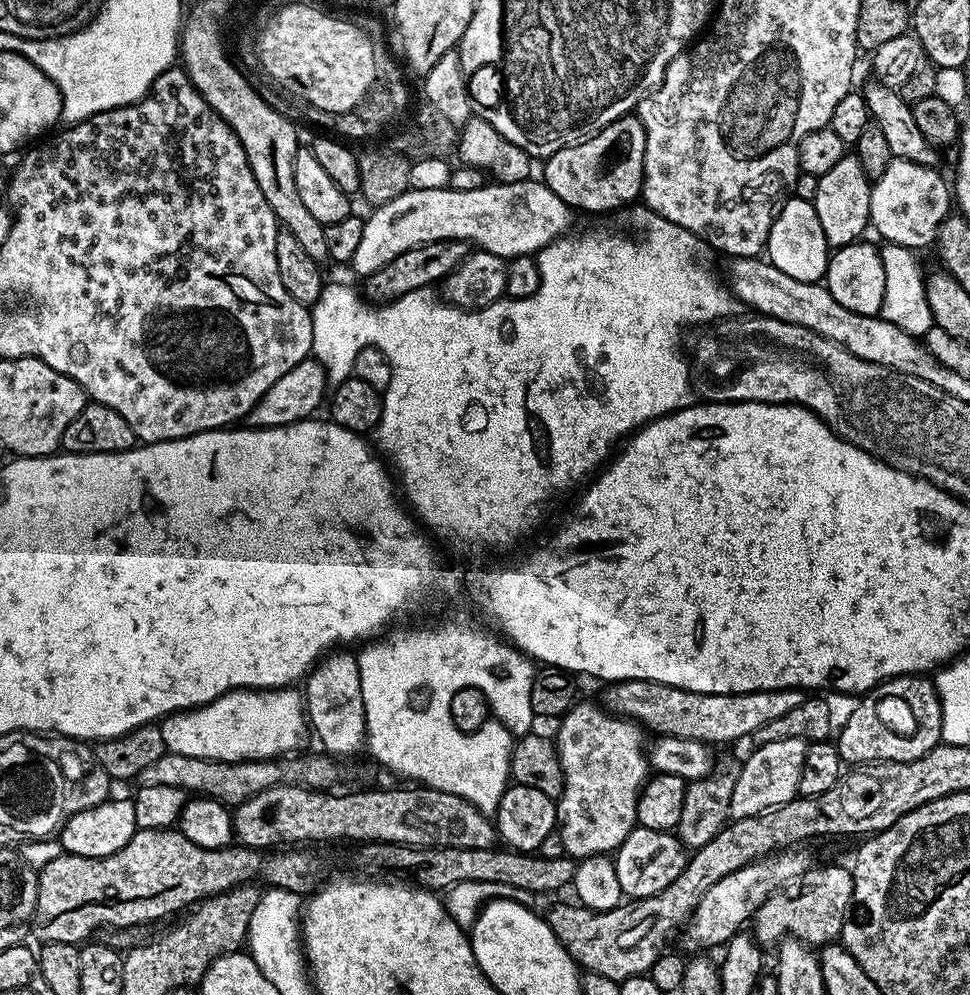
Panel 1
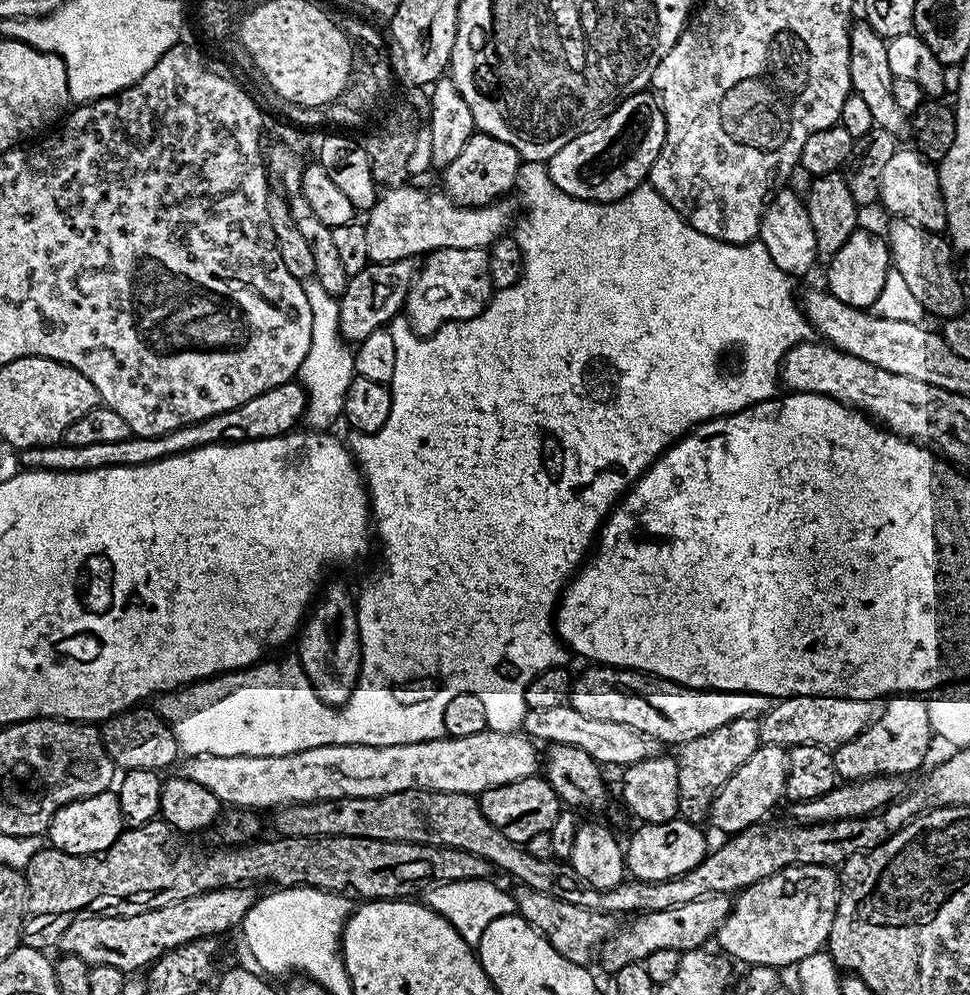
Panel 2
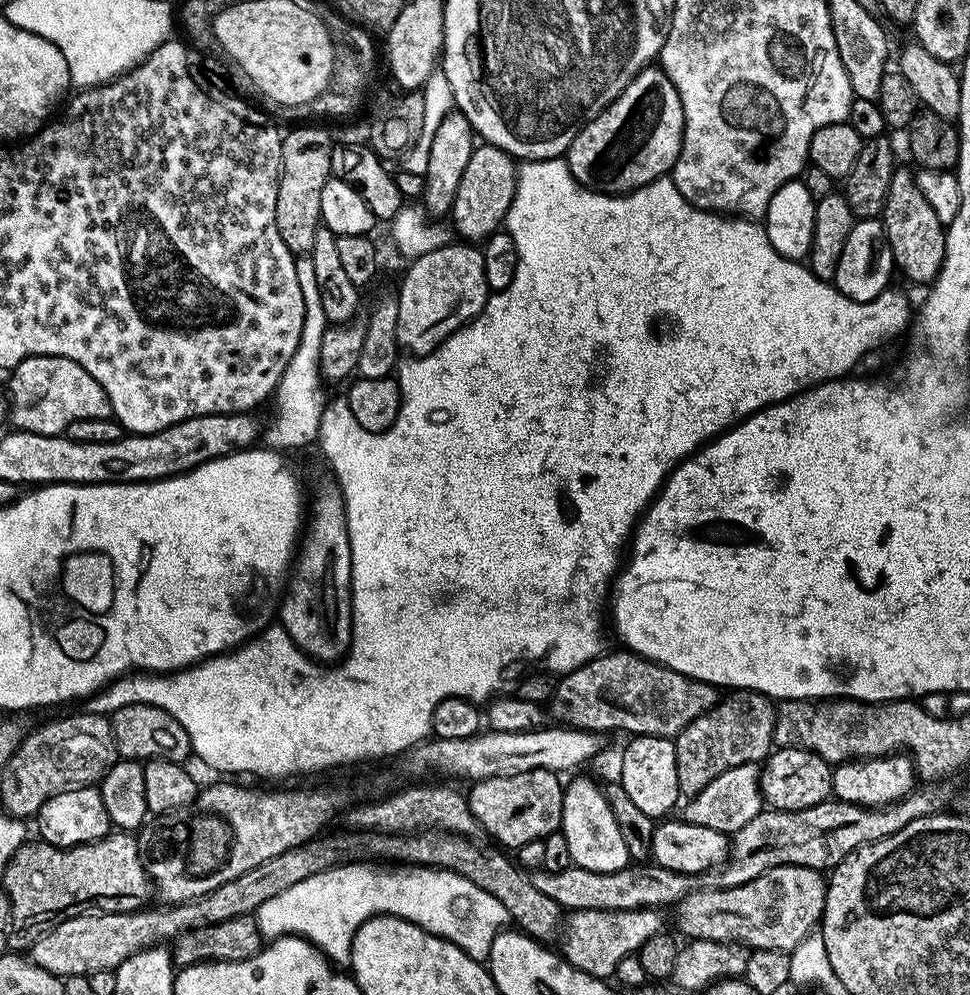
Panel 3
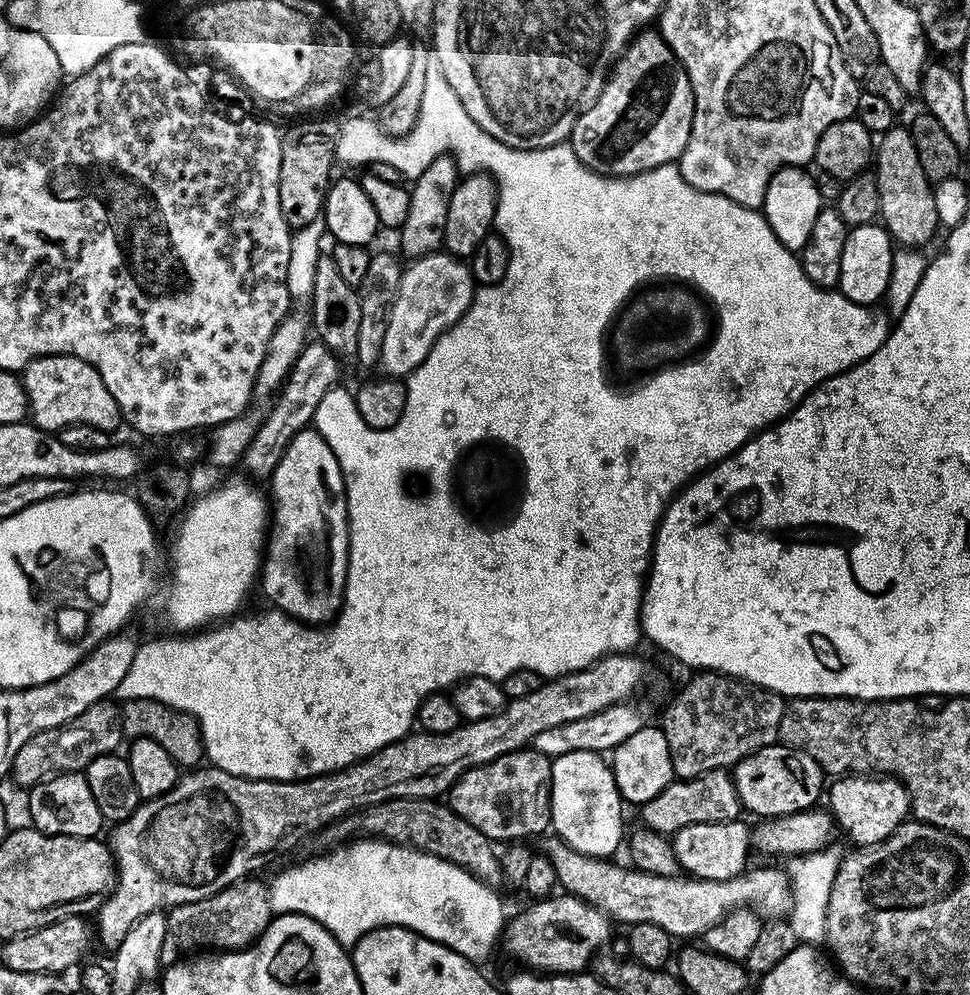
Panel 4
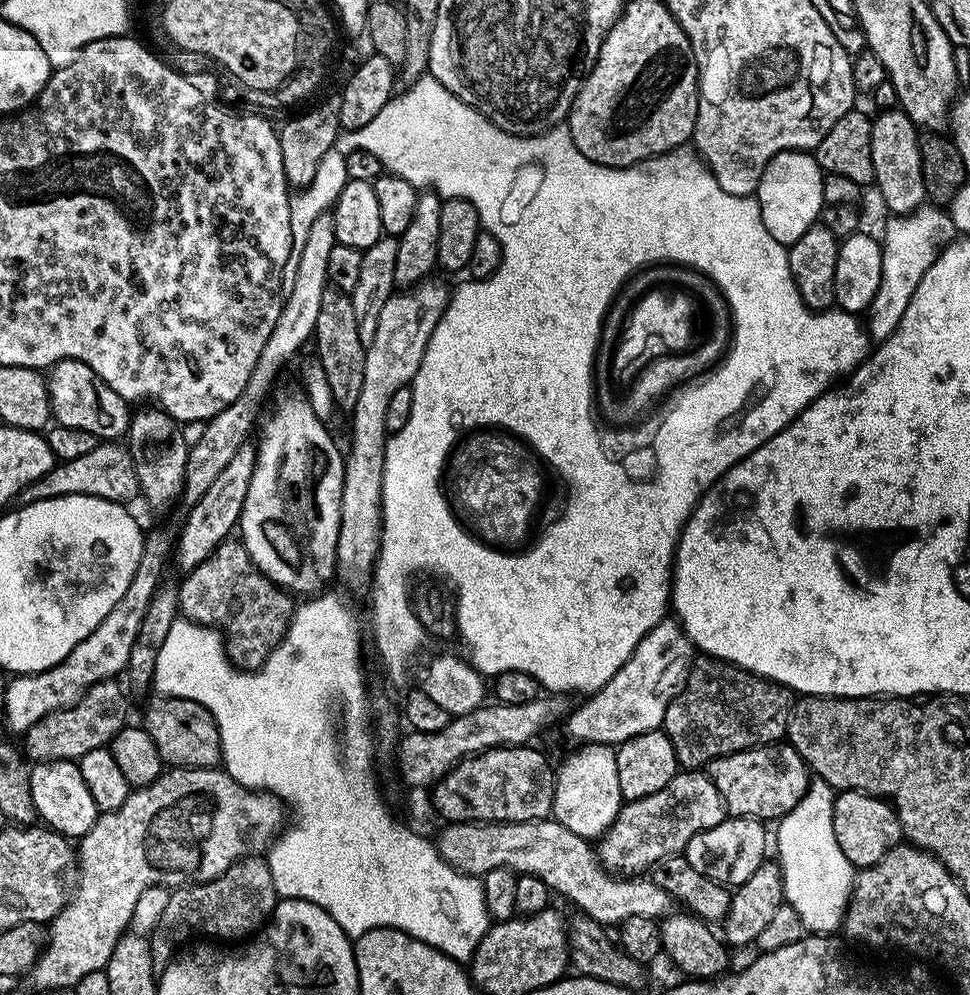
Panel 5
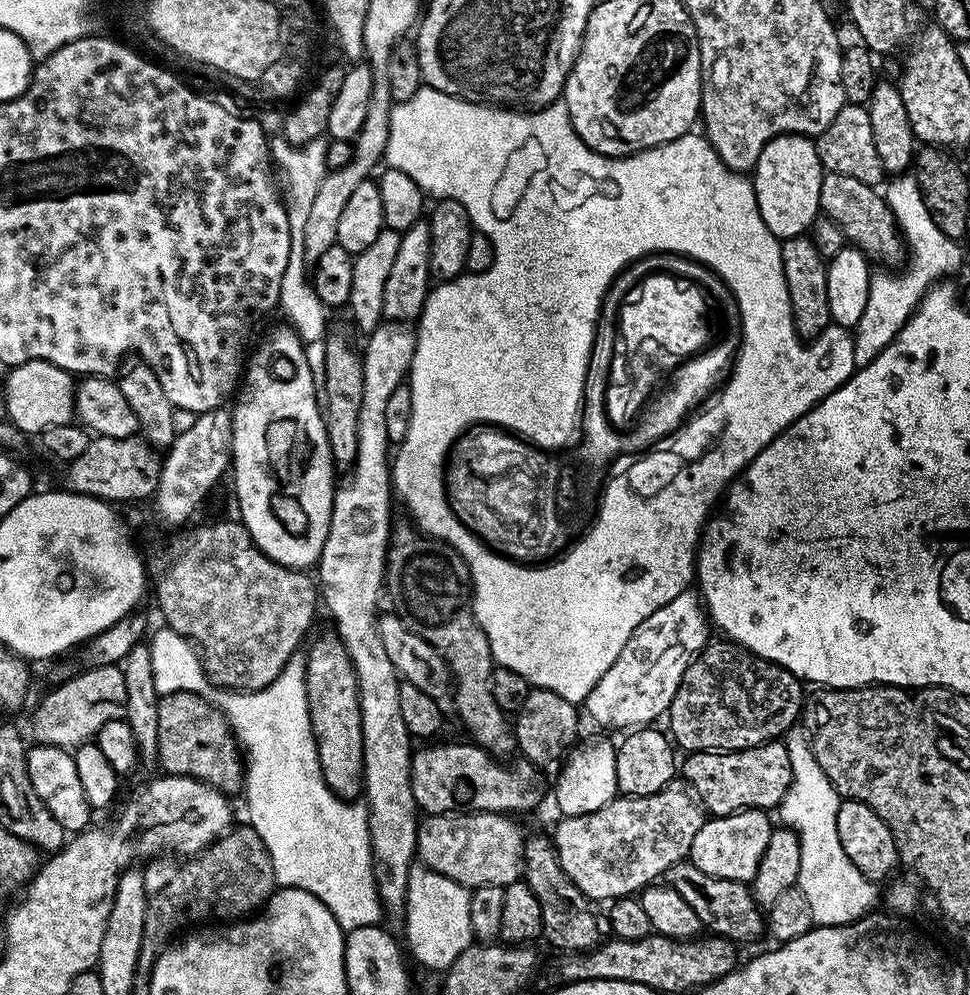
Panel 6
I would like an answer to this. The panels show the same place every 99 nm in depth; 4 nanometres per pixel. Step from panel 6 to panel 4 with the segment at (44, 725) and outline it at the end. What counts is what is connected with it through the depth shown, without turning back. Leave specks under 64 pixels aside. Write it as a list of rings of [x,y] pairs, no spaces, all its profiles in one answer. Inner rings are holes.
[[[111,699],[99,700],[90,710],[74,718],[63,728],[54,732],[39,732],[18,750],[12,763],[11,779],[31,786],[41,784],[49,776],[59,776],[61,772],[80,772],[94,758],[115,753],[120,740],[125,739],[124,727],[120,725],[120,708],[112,705]]]

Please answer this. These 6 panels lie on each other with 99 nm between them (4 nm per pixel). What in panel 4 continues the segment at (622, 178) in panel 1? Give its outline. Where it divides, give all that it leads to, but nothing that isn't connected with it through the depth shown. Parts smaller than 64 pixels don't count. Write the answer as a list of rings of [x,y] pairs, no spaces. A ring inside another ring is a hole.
[[[644,30],[616,61],[602,94],[580,115],[570,137],[574,154],[600,176],[633,176],[679,161],[694,118],[688,75],[659,31]]]

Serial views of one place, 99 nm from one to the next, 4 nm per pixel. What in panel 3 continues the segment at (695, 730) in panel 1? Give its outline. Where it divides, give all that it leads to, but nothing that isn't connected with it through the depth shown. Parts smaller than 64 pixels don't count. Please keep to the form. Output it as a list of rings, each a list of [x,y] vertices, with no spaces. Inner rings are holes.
[[[605,651],[572,672],[563,673],[550,701],[550,716],[565,728],[605,734],[617,728],[632,736],[674,738],[687,724],[706,714],[722,698],[717,685],[691,680],[634,652]]]

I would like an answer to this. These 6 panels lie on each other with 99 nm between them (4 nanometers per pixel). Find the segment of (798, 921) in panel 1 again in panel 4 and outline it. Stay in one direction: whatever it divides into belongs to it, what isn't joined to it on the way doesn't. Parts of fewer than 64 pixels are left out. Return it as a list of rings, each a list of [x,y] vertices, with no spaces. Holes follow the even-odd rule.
[[[551,839],[545,842],[542,852],[550,858],[550,862],[554,862],[557,885],[567,895],[576,896],[579,900],[595,906],[599,912],[605,912],[617,925],[631,926],[638,922],[654,922],[654,926],[662,926],[662,930],[666,930],[674,938],[680,938],[680,936],[700,938],[706,930],[710,930],[710,926],[717,924],[722,917],[736,908],[751,908],[762,918],[784,918],[792,911],[792,883],[788,880],[788,873],[783,867],[755,868],[752,866],[729,880],[698,880],[684,874],[655,876],[637,872],[631,866],[623,868],[620,864],[611,864],[614,862],[608,858],[587,856],[572,849],[562,839]]]

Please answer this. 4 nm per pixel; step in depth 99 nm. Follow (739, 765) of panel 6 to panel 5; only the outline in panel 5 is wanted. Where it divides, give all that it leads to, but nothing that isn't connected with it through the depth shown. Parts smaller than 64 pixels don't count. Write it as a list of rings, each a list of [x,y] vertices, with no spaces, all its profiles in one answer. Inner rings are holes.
[[[777,742],[766,744],[759,748],[748,748],[745,752],[735,752],[729,756],[720,756],[716,760],[711,760],[706,765],[706,771],[714,786],[718,786],[718,794],[722,794],[724,807],[733,817],[751,816],[761,822],[779,821],[781,816],[785,816],[806,794],[810,783],[810,769],[804,763],[803,758],[787,742]]]

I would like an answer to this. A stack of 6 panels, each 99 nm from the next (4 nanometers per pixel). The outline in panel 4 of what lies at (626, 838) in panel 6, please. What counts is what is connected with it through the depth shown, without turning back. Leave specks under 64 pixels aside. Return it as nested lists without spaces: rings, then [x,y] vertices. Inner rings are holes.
[[[715,768],[695,776],[692,780],[673,779],[671,784],[650,802],[639,809],[643,827],[654,832],[675,834],[691,824],[717,824],[723,820],[734,820],[741,815],[740,799],[731,775],[725,769]]]

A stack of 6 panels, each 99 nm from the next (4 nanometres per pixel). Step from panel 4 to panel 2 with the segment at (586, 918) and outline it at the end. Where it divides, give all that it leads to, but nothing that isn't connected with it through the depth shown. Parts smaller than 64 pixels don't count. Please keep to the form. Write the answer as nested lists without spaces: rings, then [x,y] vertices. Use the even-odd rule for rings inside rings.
[[[727,895],[698,898],[694,902],[675,904],[666,910],[657,912],[645,912],[637,915],[633,924],[621,927],[612,935],[604,947],[598,953],[598,964],[608,971],[608,974],[615,974],[630,963],[641,963],[654,950],[678,950],[689,952],[695,948],[703,948],[715,937],[720,923],[728,916],[732,908],[732,900]]]

